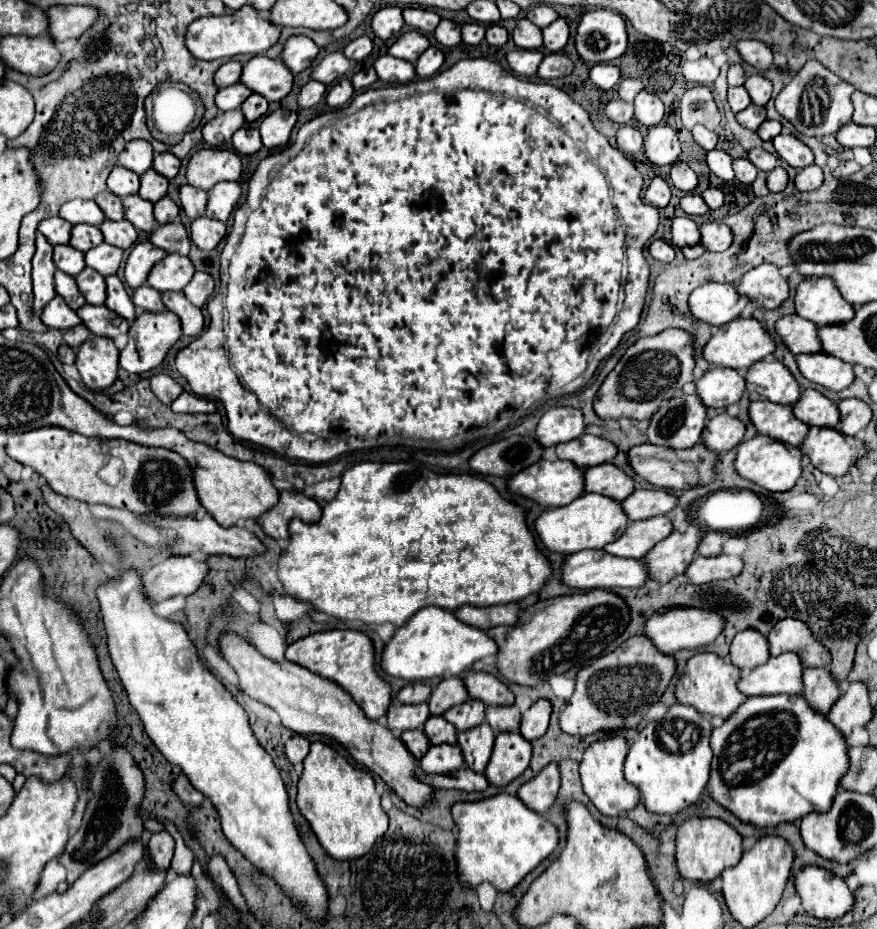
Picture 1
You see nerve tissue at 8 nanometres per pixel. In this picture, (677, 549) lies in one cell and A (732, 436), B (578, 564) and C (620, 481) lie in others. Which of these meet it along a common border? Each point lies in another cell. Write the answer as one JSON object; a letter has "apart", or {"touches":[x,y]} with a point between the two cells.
{"A":"apart","B":{"touches":[647,570]},"C":"apart"}

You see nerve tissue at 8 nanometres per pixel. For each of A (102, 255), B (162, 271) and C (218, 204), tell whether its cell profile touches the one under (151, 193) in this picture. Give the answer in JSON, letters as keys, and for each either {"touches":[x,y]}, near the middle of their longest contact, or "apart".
{"A":"apart","B":"apart","C":"apart"}

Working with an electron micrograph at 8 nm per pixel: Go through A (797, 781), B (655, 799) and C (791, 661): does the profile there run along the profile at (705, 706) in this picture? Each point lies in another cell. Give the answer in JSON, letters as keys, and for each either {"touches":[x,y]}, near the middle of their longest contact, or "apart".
{"A":{"touches":[736,710]},"B":{"touches":[695,708]},"C":{"touches":[739,688]}}

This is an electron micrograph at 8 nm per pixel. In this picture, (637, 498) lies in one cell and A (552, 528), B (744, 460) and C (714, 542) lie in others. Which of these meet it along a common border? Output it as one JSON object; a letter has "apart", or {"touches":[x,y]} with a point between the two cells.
{"A":{"touches":[625,511]},"B":"apart","C":"apart"}

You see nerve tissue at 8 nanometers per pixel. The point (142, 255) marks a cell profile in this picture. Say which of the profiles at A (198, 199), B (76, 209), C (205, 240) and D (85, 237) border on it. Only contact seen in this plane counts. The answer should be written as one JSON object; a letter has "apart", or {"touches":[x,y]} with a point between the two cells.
{"A":"apart","B":"apart","C":"apart","D":"apart"}

